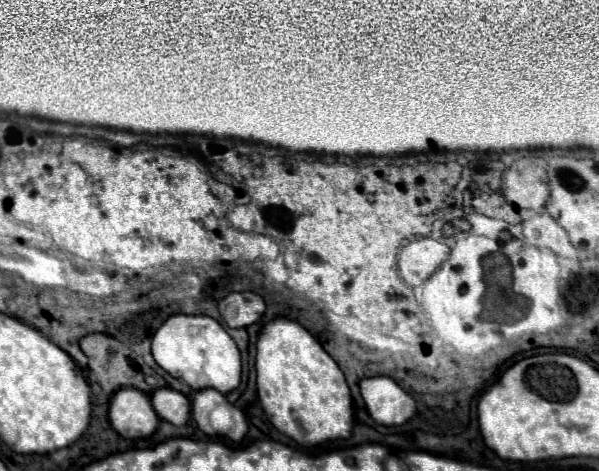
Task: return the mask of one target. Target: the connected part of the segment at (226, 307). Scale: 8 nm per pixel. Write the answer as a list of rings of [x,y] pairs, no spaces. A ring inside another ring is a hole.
[[[232,292],[218,302],[220,316],[230,328],[244,328],[258,322],[264,308],[264,300],[254,292]]]

